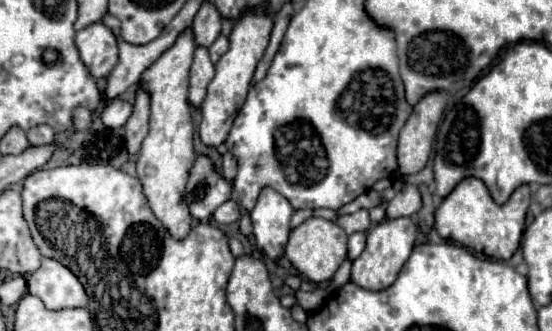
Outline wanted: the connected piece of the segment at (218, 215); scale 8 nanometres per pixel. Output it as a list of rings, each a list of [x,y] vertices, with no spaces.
[[[233,199],[225,201],[225,203],[213,213],[213,219],[215,219],[219,225],[221,225],[221,223],[235,223],[239,217],[241,217],[239,205],[237,205]]]

